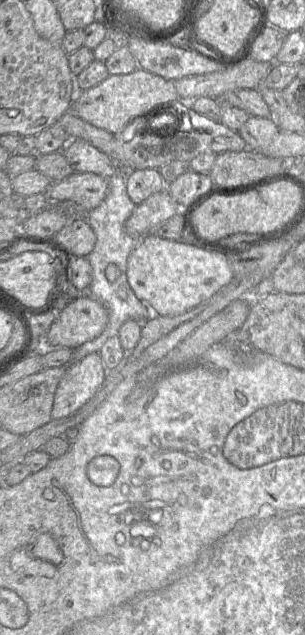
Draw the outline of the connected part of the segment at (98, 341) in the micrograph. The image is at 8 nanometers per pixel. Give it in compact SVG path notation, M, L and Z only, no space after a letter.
M117 174L109 179L107 195L101 204L85 214L86 220L96 235L96 244L87 256L92 267L92 279L89 288L83 294L90 295L107 309L109 321L98 337L73 349L72 361L80 360L91 353L99 353L105 342L119 333L125 321L134 319L143 323L152 316L160 316L155 315L151 306L135 295L127 279L128 257L139 240L125 232L124 223L136 206L128 196L125 175Z

